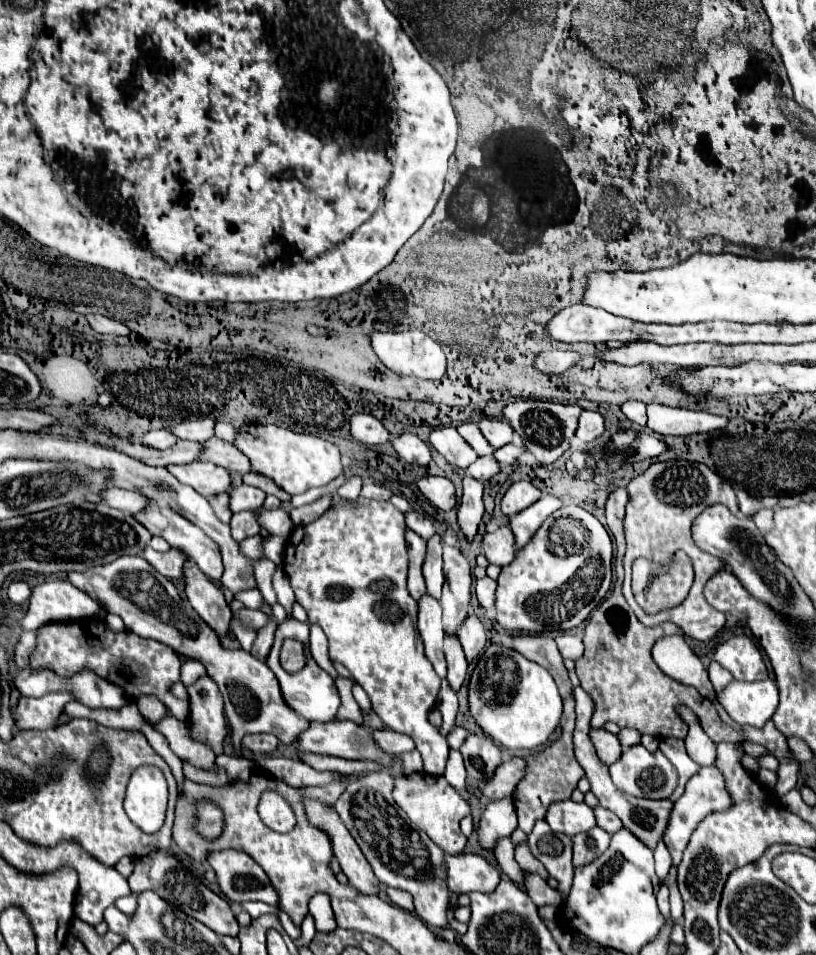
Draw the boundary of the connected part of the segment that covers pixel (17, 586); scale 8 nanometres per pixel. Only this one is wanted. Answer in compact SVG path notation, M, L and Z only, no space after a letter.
M16 581L16 583L10 583L8 587L8 597L12 603L26 603L28 597L30 597L30 587L24 583L24 581Z

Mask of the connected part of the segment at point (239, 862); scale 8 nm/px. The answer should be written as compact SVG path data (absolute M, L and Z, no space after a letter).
M226 849L208 853L208 863L216 871L222 893L234 901L262 901L280 907L278 893L264 869L246 853Z

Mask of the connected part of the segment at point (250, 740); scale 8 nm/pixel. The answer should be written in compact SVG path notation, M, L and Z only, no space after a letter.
M268 733L246 735L242 739L242 745L248 747L252 753L274 753L276 751L276 737L268 735Z

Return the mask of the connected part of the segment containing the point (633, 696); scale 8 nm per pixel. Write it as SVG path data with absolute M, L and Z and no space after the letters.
M614 489L606 501L606 523L608 523L608 531L612 533L614 541L616 541L616 583L614 583L614 589L612 593L594 609L594 613L590 613L588 617L588 623L586 623L586 629L584 629L584 655L576 661L576 675L580 679L580 685L582 689L592 697L594 701L594 715L592 715L592 727L602 727L606 721L614 721L618 727L630 727L630 729L636 729L640 733L648 733L648 735L654 735L654 737L680 737L684 739L686 733L688 733L688 727L682 723L682 719L678 717L676 713L676 705L678 703L684 703L688 705L698 717L700 717L700 723L702 723L702 729L706 731L706 735L714 741L714 743L720 743L720 741L728 741L728 743L742 743L746 739L762 745L768 753L772 753L778 761L780 761L780 767L788 767L788 769L778 769L780 777L778 777L778 785L776 785L776 793L782 797L784 793L788 793L790 789L796 787L796 779L798 779L798 771L800 771L800 763L796 761L794 753L790 751L788 743L786 743L786 737L774 727L772 721L768 721L764 725L764 729L750 729L750 727L744 727L744 731L734 731L730 725L722 723L720 715L716 713L714 705L702 697L694 687L690 685L684 685L684 683L678 683L674 681L672 677L668 677L666 673L660 671L660 667L654 663L650 651L654 647L654 643L662 637L668 637L668 635L682 635L682 629L676 625L676 623L662 623L658 627L644 627L634 611L626 605L626 599L622 597L622 581L624 581L624 569L622 569L622 557L624 557L624 551L626 551L626 537L624 537L624 507L628 503L628 491L626 489Z

